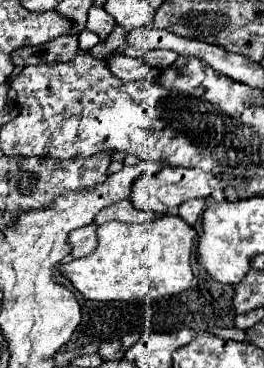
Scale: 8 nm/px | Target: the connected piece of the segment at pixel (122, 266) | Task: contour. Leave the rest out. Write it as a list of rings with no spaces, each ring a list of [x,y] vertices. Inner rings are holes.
[[[163,215],[159,219],[129,225],[109,221],[97,227],[99,245],[95,253],[61,265],[63,275],[75,289],[91,301],[153,301],[167,295],[179,295],[193,281],[191,249],[197,231],[179,215]]]

